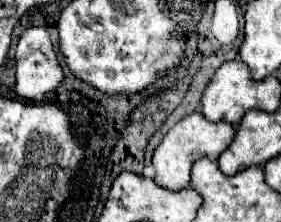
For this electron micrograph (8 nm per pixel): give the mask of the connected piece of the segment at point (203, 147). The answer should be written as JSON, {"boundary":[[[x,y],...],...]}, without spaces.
{"boundary":[[[190,113],[186,115],[182,121],[178,121],[162,139],[162,143],[154,149],[152,155],[152,165],[156,169],[156,177],[154,181],[160,183],[166,189],[178,191],[182,187],[188,187],[190,183],[190,167],[194,161],[198,159],[212,159],[216,161],[220,157],[220,153],[224,149],[228,149],[228,145],[234,139],[234,127],[226,121],[222,123],[212,123],[208,119],[204,119],[202,113]]]}

